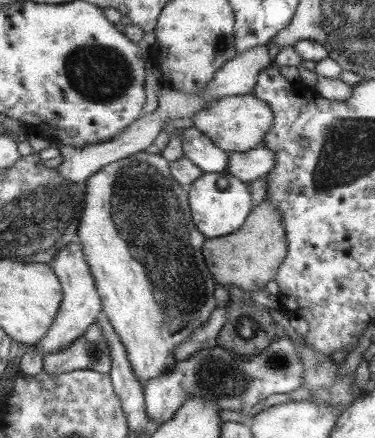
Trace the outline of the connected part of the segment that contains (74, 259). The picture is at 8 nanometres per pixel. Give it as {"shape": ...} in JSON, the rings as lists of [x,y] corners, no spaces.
{"shape":[[[78,240],[71,242],[67,248],[59,252],[52,268],[60,278],[63,288],[64,302],[60,306],[60,312],[54,319],[47,335],[38,343],[41,352],[60,352],[72,346],[82,338],[95,320],[104,311],[104,304],[96,286],[96,279],[90,271],[90,265],[84,255],[84,249]]]}

